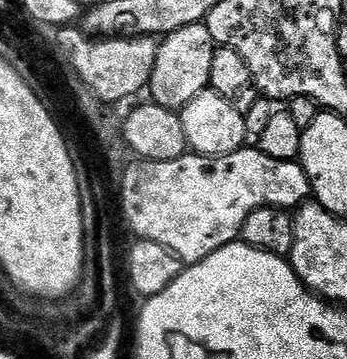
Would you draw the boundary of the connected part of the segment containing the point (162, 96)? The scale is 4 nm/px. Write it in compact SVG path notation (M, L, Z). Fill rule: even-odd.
M207 22L186 25L186 29L163 36L156 48L154 73L146 88L147 94L152 94L149 95L151 102L180 113L199 94L209 90L210 64L214 61L217 46Z

